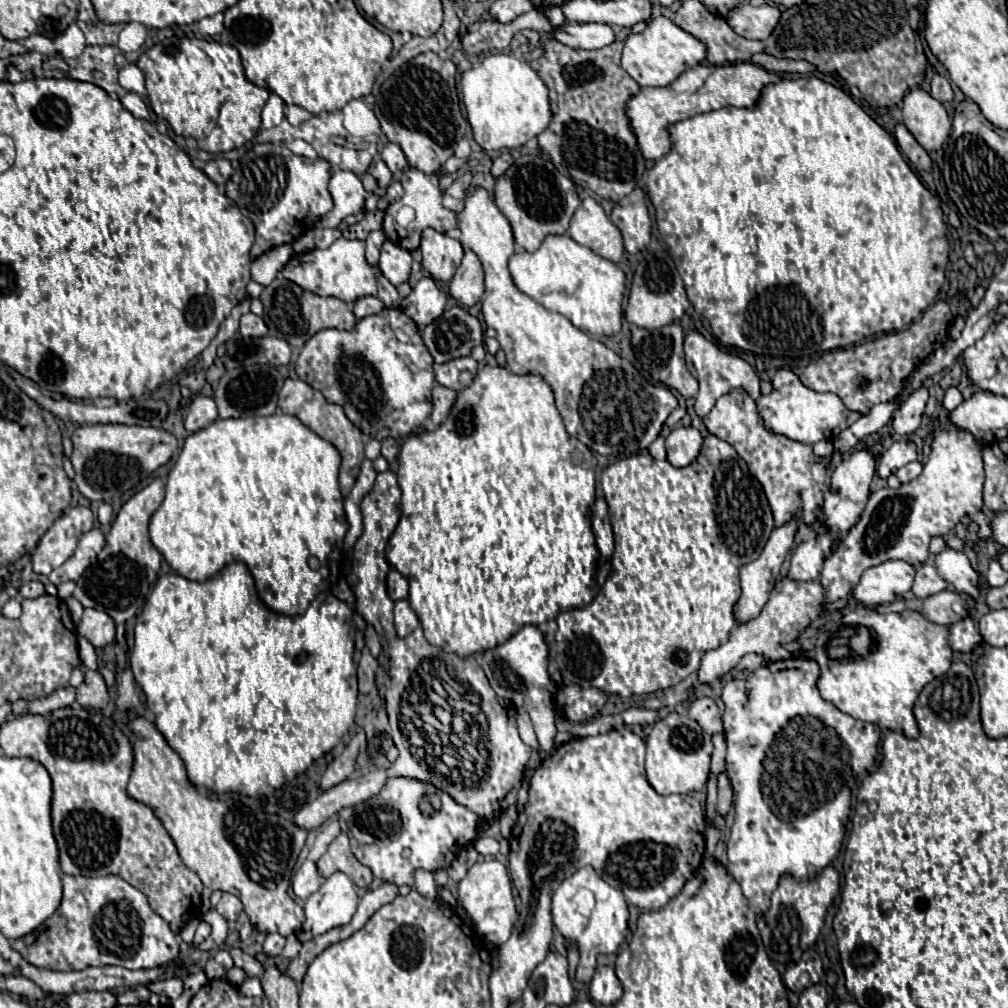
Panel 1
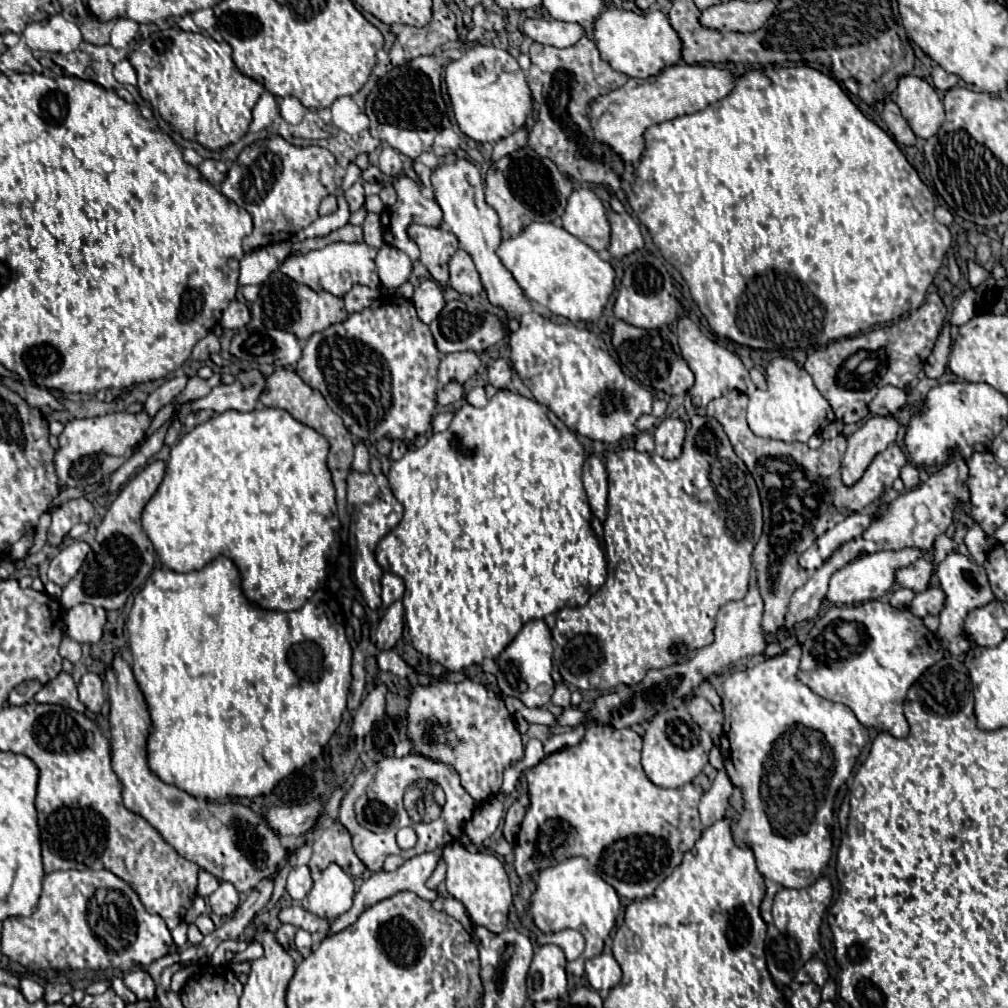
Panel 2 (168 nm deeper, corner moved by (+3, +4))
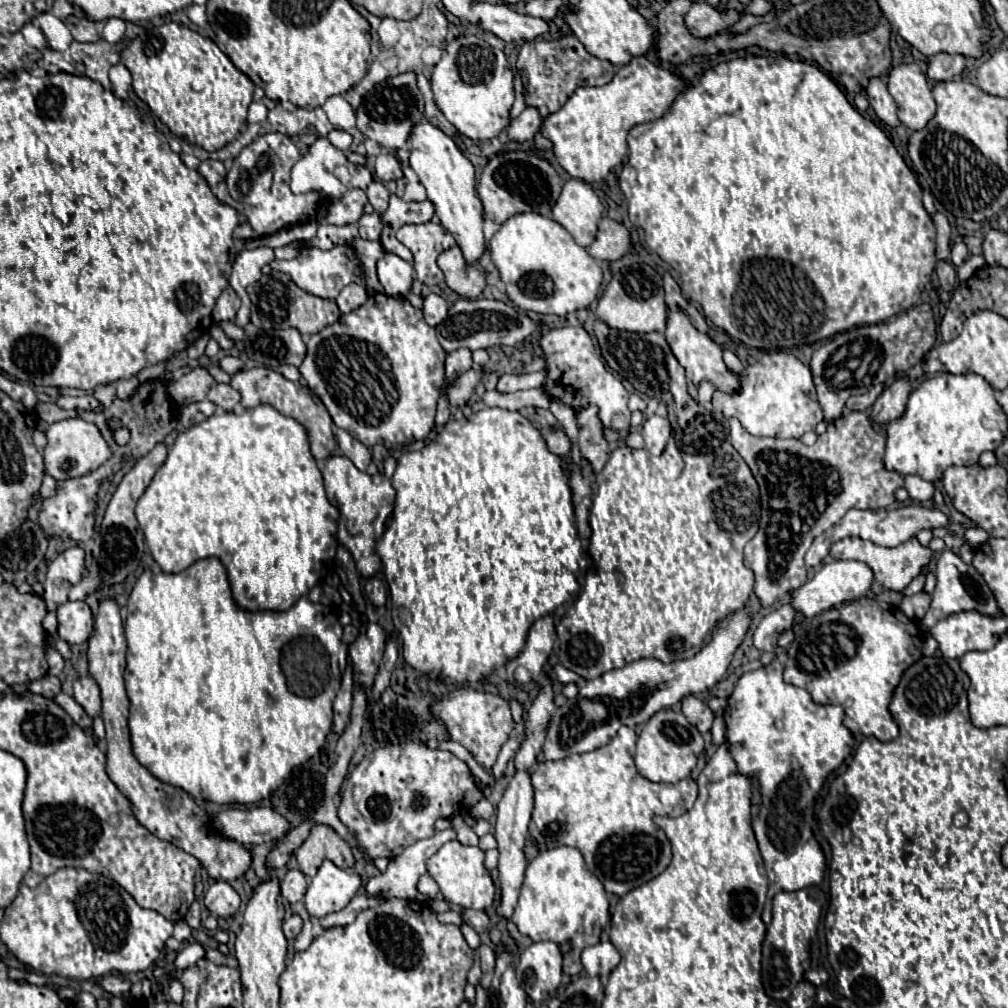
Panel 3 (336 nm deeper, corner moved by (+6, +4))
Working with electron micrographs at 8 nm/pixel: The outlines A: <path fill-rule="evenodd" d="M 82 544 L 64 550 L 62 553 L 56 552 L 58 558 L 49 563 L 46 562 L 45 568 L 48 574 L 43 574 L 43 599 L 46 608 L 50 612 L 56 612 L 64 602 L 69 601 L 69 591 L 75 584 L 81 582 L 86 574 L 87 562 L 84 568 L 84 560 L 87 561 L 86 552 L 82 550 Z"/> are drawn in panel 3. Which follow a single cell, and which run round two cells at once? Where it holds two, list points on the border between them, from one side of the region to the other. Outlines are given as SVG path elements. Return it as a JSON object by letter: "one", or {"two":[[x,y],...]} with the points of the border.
{"A":"one"}

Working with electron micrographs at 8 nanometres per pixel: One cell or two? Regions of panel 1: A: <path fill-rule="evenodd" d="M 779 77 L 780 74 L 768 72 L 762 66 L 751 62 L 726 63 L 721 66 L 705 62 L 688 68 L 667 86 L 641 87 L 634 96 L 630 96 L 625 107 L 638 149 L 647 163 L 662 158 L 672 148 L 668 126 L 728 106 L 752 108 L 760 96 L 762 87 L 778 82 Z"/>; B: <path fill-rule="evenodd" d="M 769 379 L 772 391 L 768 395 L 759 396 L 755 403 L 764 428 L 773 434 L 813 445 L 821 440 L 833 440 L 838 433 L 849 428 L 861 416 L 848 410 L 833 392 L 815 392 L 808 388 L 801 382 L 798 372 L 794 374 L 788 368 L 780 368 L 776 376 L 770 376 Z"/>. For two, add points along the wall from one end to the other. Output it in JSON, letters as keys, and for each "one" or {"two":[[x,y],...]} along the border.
{"A":"one","B":"one"}

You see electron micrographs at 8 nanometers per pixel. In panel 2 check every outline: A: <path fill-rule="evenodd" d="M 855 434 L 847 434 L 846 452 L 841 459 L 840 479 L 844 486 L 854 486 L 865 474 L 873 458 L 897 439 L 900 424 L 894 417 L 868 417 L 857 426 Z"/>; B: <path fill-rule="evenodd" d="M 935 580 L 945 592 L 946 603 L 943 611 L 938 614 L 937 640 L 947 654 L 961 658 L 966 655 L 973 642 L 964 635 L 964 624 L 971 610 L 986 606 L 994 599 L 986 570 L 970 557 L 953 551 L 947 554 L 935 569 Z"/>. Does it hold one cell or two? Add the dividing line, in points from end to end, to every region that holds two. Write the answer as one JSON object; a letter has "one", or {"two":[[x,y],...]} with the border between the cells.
{"A":"one","B":"one"}

